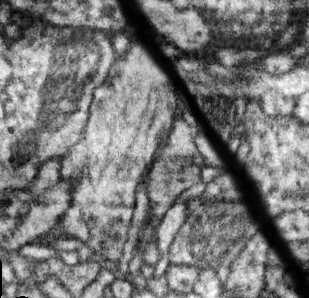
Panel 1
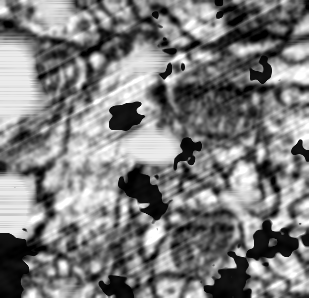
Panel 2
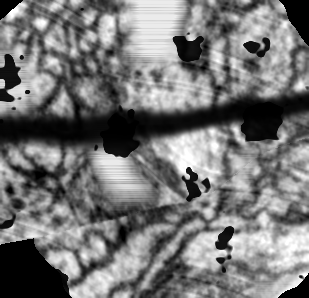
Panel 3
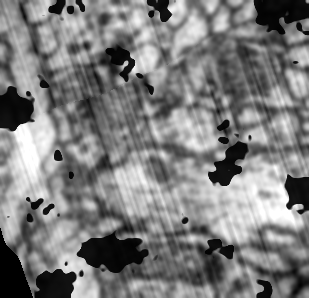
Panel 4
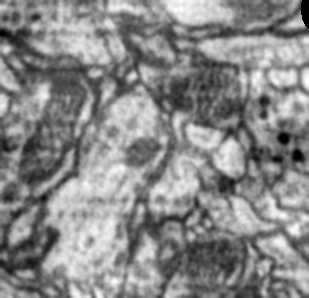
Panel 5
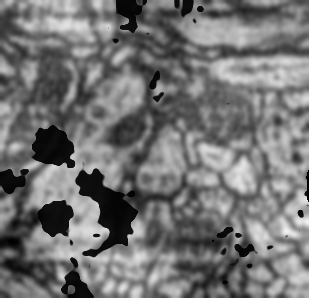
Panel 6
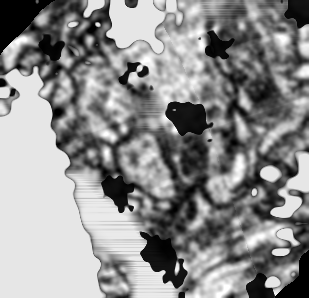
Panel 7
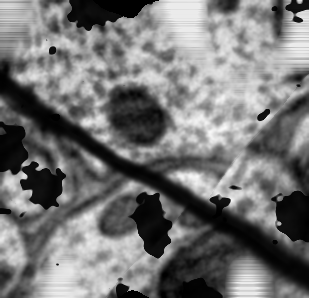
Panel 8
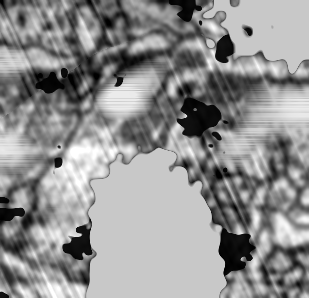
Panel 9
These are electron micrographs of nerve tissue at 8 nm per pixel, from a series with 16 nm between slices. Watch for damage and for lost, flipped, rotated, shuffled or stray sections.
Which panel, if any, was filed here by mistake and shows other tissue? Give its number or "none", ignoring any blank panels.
8

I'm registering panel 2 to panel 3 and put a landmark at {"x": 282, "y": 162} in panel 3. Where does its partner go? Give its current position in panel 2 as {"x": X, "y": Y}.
{"x": 95, "y": 41}

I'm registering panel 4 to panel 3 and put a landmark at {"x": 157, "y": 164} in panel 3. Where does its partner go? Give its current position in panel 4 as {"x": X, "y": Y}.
{"x": 122, "y": 147}

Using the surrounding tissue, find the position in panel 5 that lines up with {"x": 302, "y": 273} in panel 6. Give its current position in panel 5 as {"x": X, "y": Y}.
{"x": 289, "y": 253}

